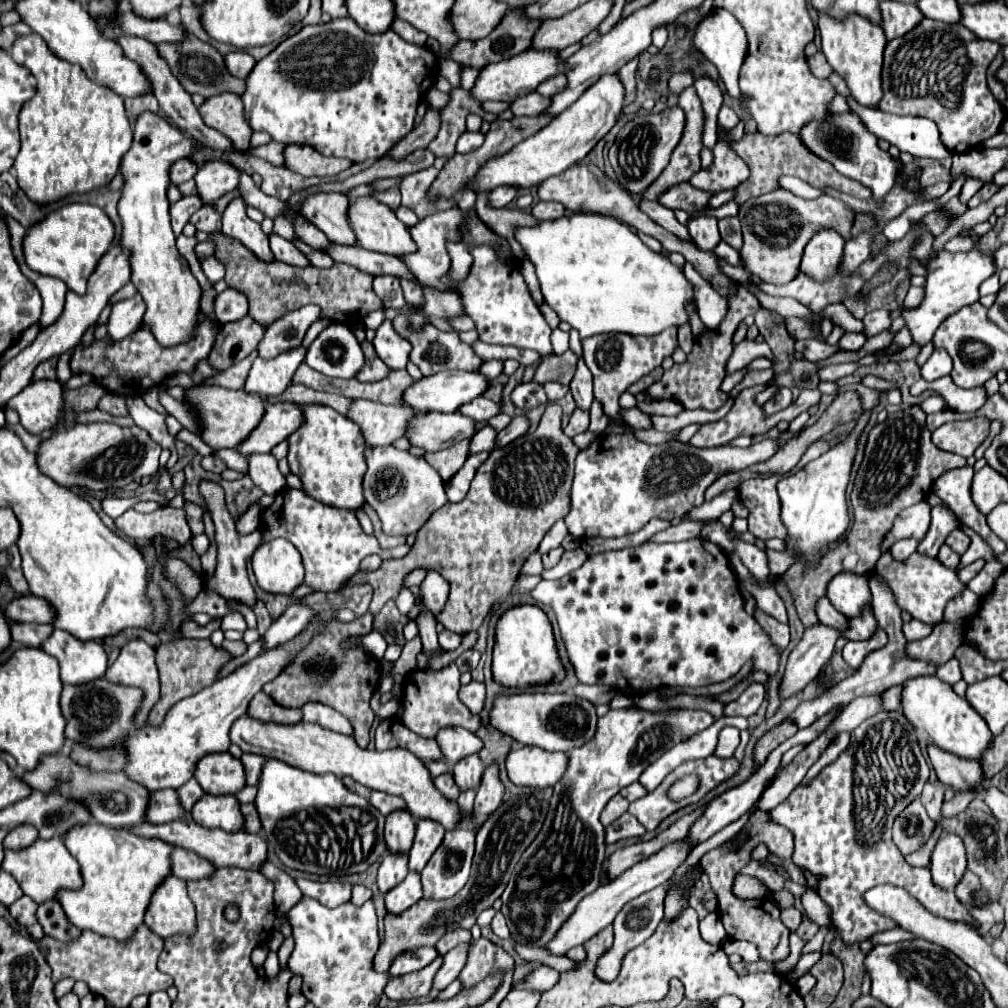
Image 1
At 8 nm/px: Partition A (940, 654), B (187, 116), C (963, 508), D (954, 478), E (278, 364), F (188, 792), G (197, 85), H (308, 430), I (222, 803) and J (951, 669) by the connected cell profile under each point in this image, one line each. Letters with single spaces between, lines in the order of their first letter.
A
B
C D
E
F
G
H
I
J

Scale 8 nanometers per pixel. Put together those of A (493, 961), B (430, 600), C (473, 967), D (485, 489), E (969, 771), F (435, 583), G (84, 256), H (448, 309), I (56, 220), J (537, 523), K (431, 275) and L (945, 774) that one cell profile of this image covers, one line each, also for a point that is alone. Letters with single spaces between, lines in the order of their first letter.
A C
B F
D J
E L
G I
H
K

